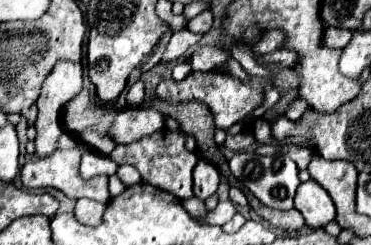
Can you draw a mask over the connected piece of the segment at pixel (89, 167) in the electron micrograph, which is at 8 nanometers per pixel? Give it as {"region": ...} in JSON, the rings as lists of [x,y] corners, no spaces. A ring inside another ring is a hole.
{"region":[[[83,149],[83,159],[81,159],[81,177],[83,179],[93,179],[97,175],[115,175],[119,169],[117,163],[113,163],[107,155],[97,153],[93,149]]]}

